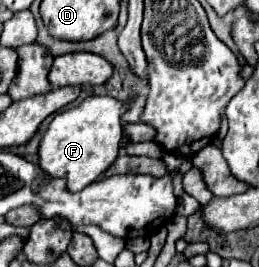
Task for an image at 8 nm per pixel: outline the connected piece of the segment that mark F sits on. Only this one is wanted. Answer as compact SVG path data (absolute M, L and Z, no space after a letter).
M89 96L79 106L55 114L39 146L39 166L53 178L65 178L71 192L99 180L119 154L121 114L123 102L113 96Z

